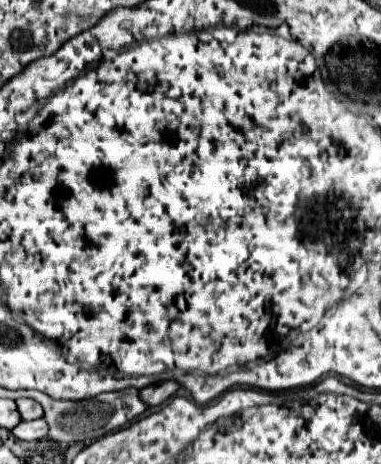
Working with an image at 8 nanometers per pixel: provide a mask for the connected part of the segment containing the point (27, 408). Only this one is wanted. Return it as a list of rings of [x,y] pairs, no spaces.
[[[19,398],[17,402],[17,410],[21,412],[21,420],[37,420],[43,416],[43,408],[29,398]]]

